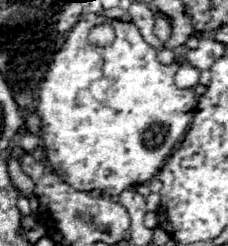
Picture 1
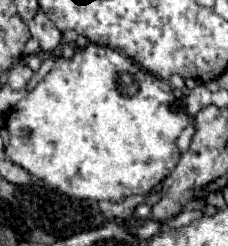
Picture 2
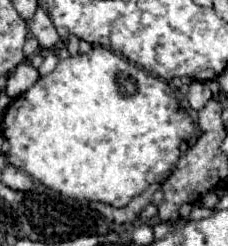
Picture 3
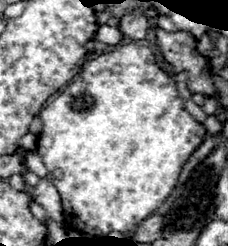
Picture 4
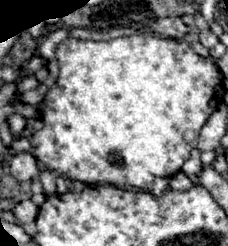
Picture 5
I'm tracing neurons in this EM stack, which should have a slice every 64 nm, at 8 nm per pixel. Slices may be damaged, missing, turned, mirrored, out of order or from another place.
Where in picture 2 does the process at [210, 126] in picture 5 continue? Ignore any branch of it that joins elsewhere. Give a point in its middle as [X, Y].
[20, 75]

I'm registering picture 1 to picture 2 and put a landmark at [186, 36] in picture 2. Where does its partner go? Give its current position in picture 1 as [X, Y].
[201, 194]

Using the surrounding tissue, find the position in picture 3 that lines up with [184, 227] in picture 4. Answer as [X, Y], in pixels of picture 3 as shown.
[32, 218]

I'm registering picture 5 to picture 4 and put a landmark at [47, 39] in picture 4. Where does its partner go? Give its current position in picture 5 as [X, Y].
[88, 227]

